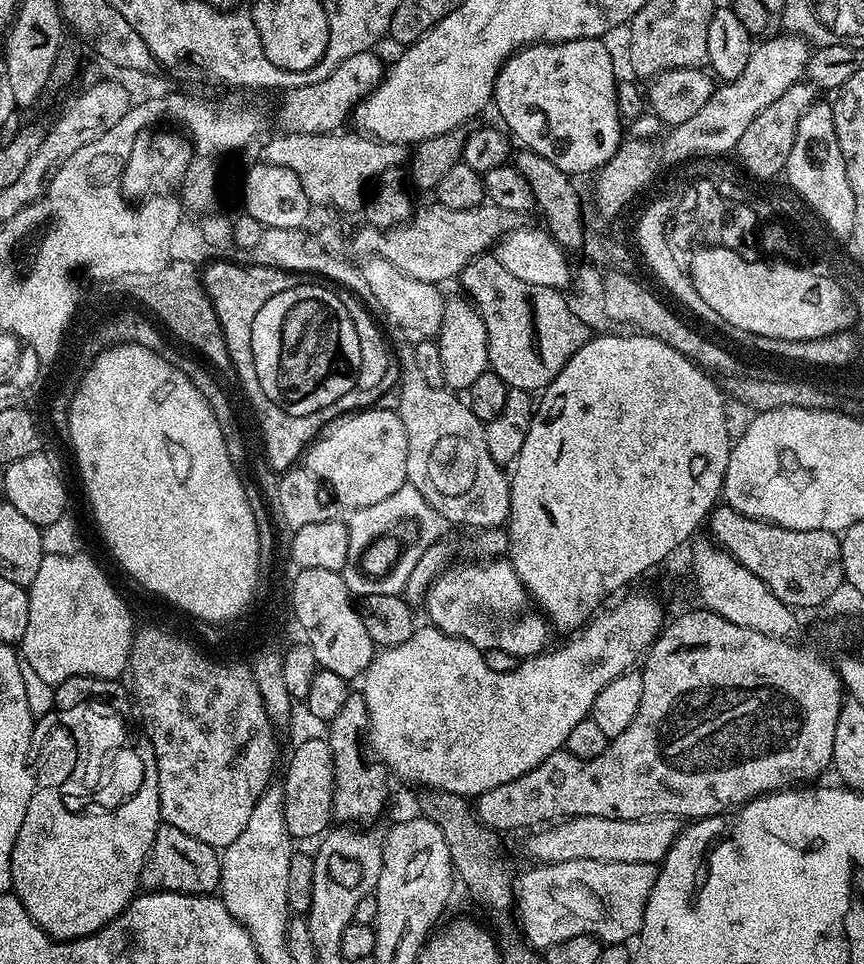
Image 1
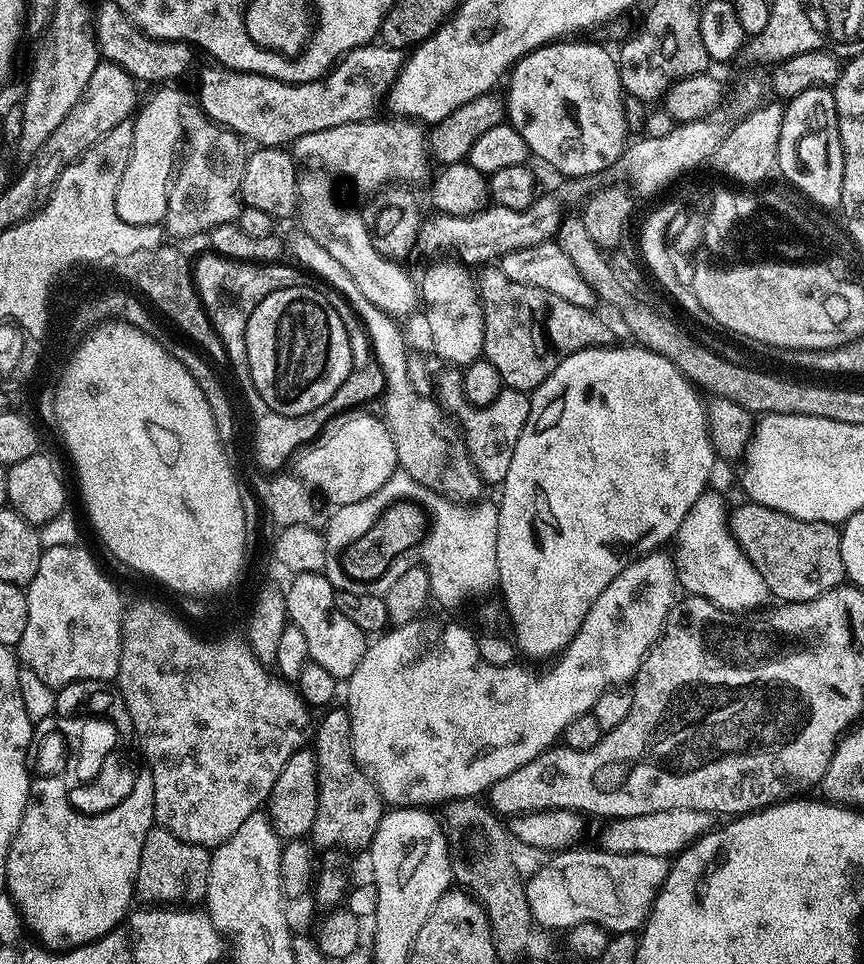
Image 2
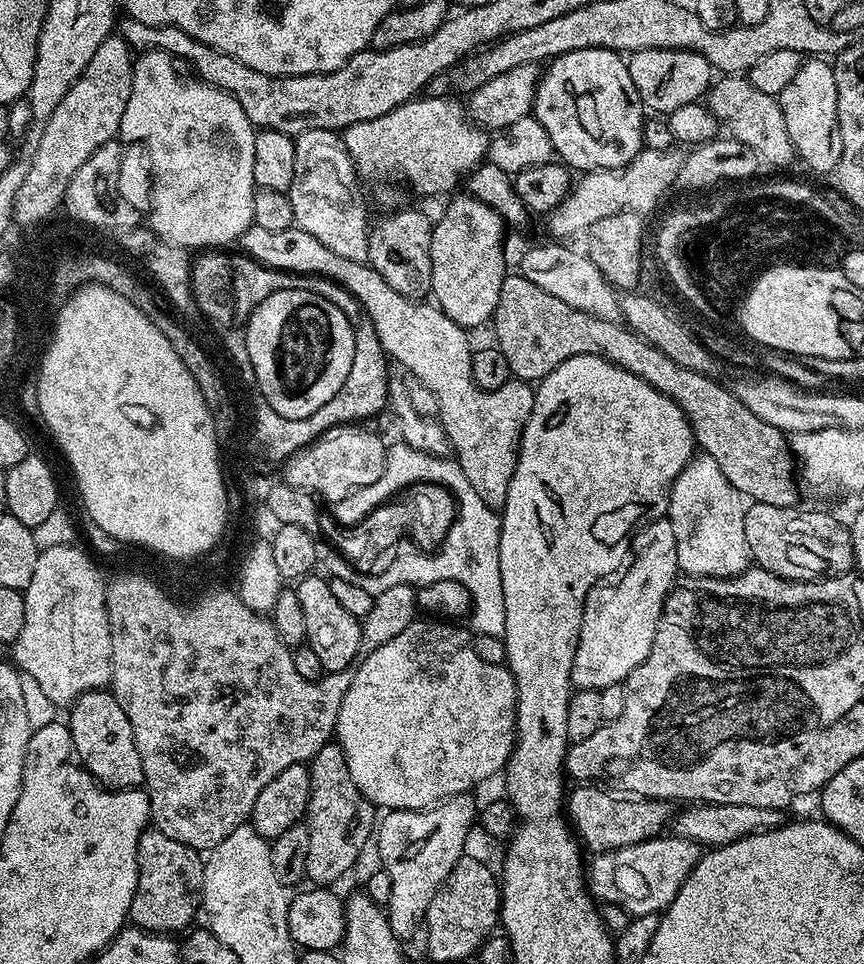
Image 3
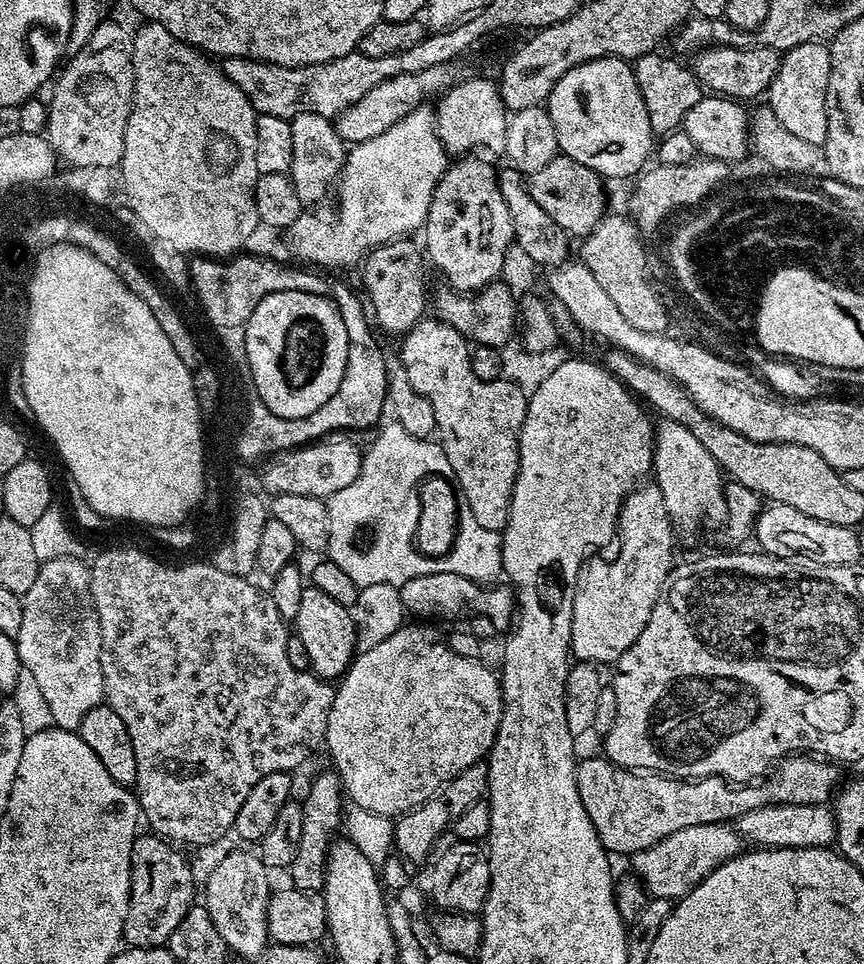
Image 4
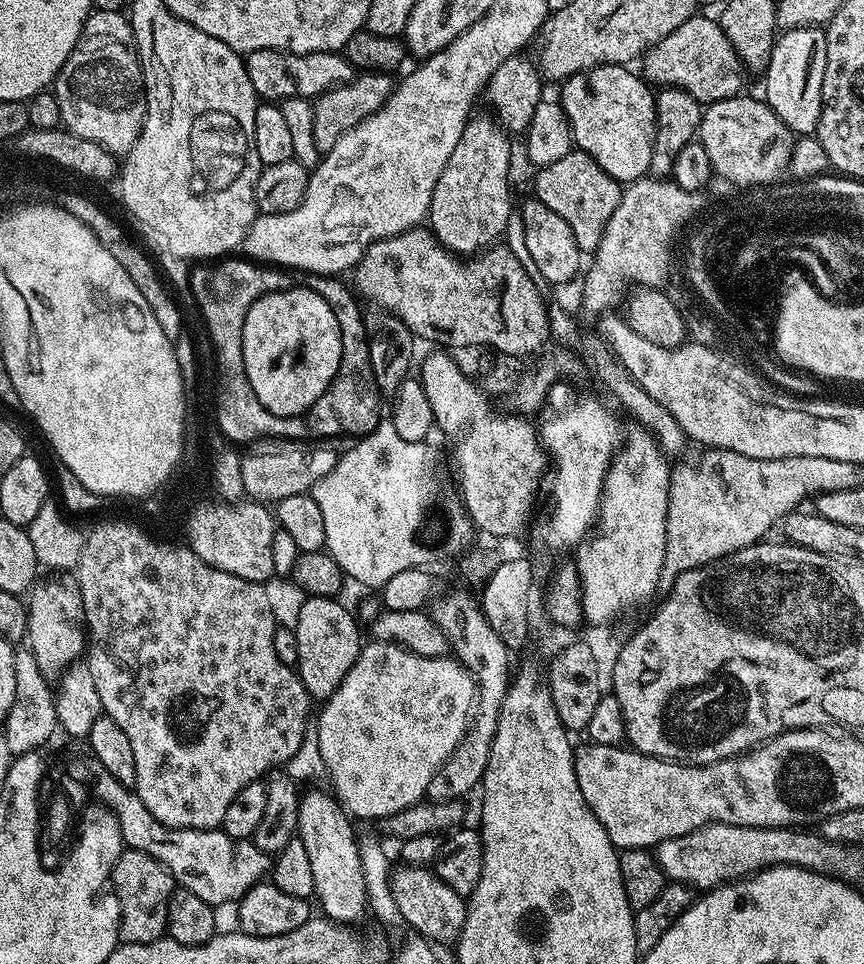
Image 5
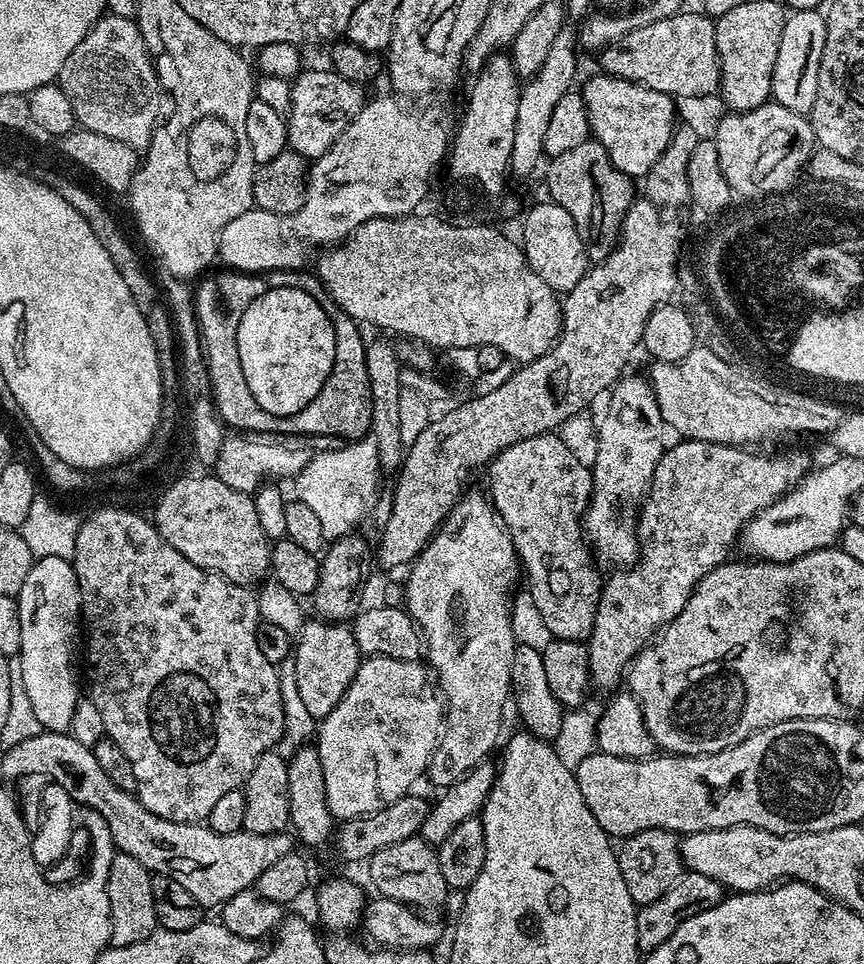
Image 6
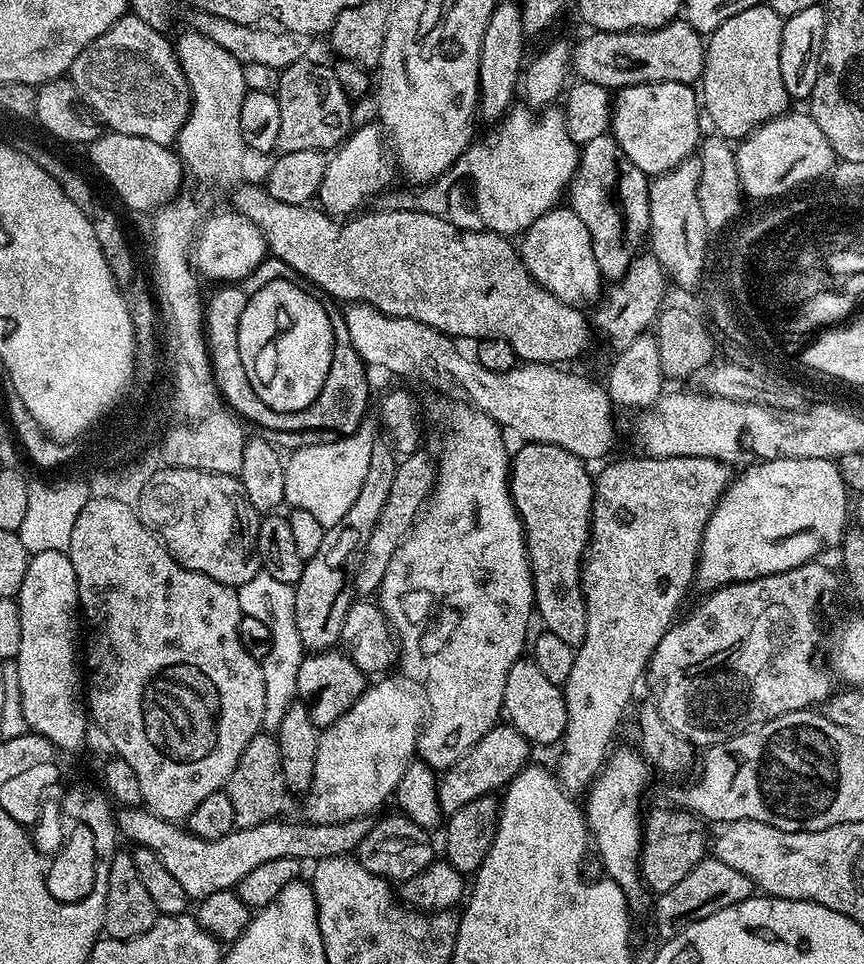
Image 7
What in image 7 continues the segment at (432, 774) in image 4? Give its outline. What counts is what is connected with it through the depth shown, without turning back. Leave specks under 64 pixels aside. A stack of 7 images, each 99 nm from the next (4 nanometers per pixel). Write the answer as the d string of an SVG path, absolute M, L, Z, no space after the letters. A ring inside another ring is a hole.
M395 674L396 676L385 675L383 678L377 679L377 684L369 683L365 687L363 694L358 698L358 702L354 702L354 706L350 706L350 710L346 710L346 714L342 714L342 718L338 718L338 722L334 722L328 728L323 729L318 742L318 754L314 758L314 778L312 785L308 787L304 800L304 816L303 819L310 824L341 824L350 818L358 818L359 816L372 816L383 806L389 803L390 797L395 793L398 782L402 778L402 774L408 769L408 765L413 763L416 756L416 740L426 723L426 701L424 692L415 682L406 675Z

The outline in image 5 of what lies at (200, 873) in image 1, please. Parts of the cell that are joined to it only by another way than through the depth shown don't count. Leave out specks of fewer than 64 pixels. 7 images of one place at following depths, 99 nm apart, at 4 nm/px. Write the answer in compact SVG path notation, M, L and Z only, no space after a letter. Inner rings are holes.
M125 847L112 867L111 886L120 907L120 944L149 944L165 935L174 881L162 862L142 854L142 850Z

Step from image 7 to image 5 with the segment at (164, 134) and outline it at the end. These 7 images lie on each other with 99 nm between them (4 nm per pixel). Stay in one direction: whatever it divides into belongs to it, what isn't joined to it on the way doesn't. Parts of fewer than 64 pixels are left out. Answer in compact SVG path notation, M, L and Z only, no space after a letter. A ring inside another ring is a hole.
M123 11L89 12L80 41L74 46L70 58L61 66L54 81L54 95L60 111L60 124L78 138L96 142L107 152L127 154L134 146L144 125L146 98L144 97L144 75L140 69L140 55L136 53L136 40L132 36L132 25Z

